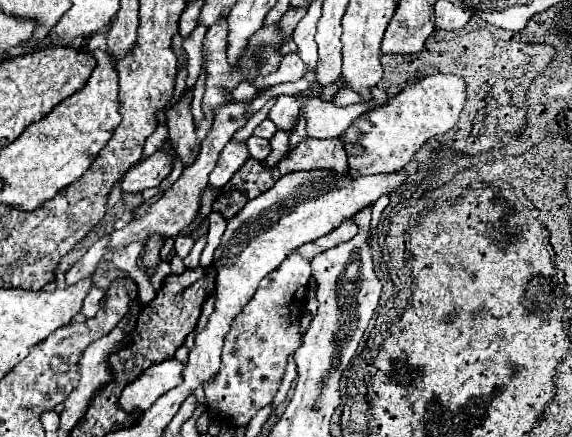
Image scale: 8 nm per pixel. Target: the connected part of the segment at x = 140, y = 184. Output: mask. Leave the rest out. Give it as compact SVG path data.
M156 150L150 158L146 158L142 164L130 168L120 182L124 192L142 192L146 188L156 188L160 182L172 172L176 154L166 150Z

